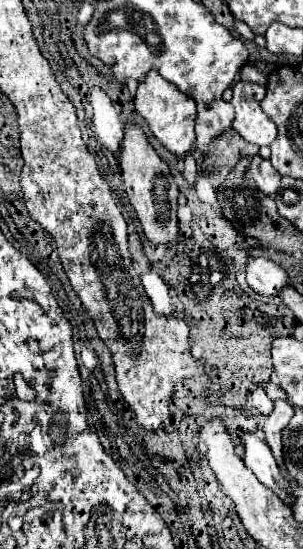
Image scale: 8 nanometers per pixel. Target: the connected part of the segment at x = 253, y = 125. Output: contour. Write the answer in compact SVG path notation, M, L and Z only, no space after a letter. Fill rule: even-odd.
M239 79L231 89L233 89L231 105L235 107L233 129L249 143L255 143L259 147L271 145L277 135L277 127L259 105L267 93L265 87Z

